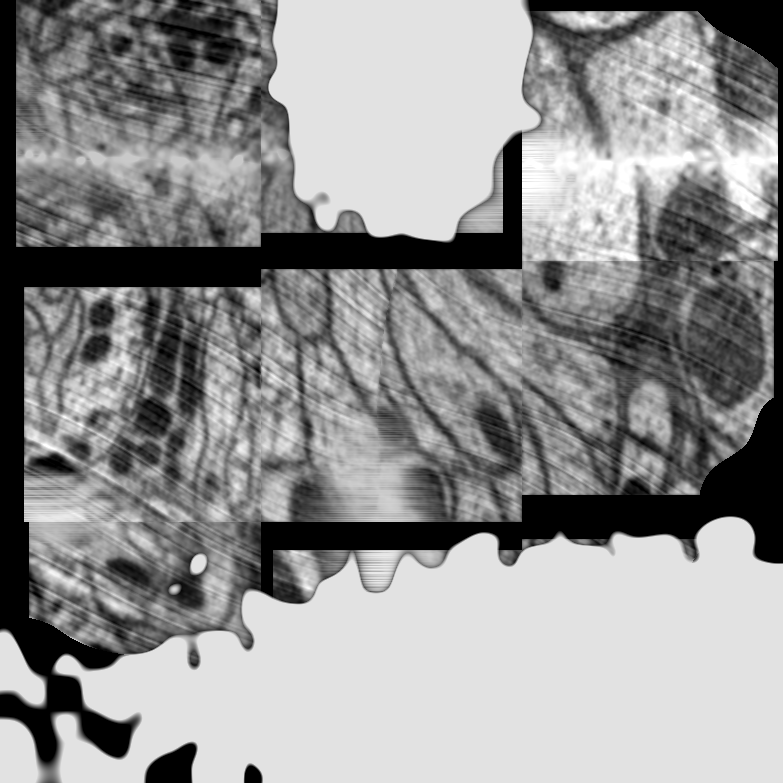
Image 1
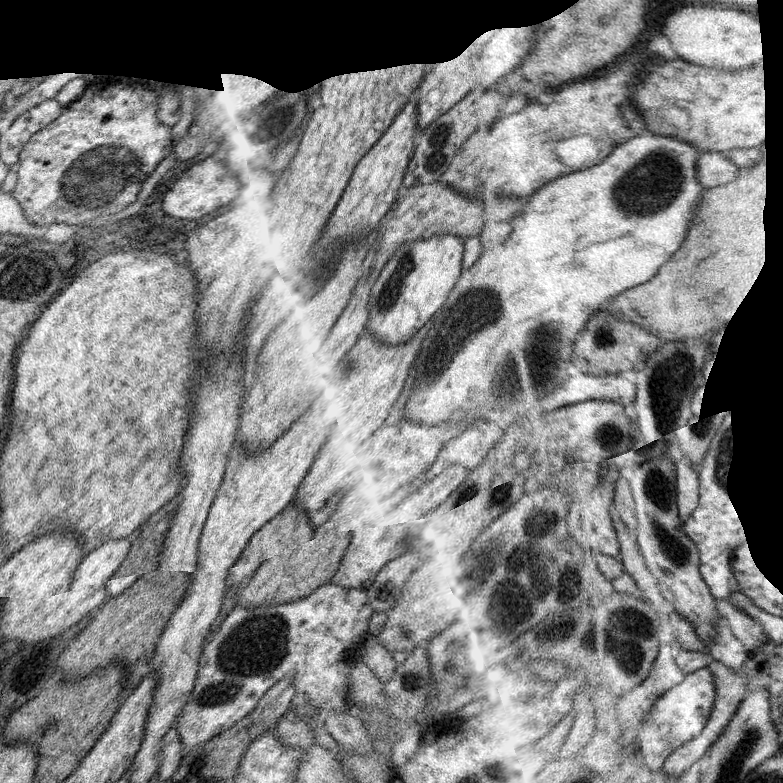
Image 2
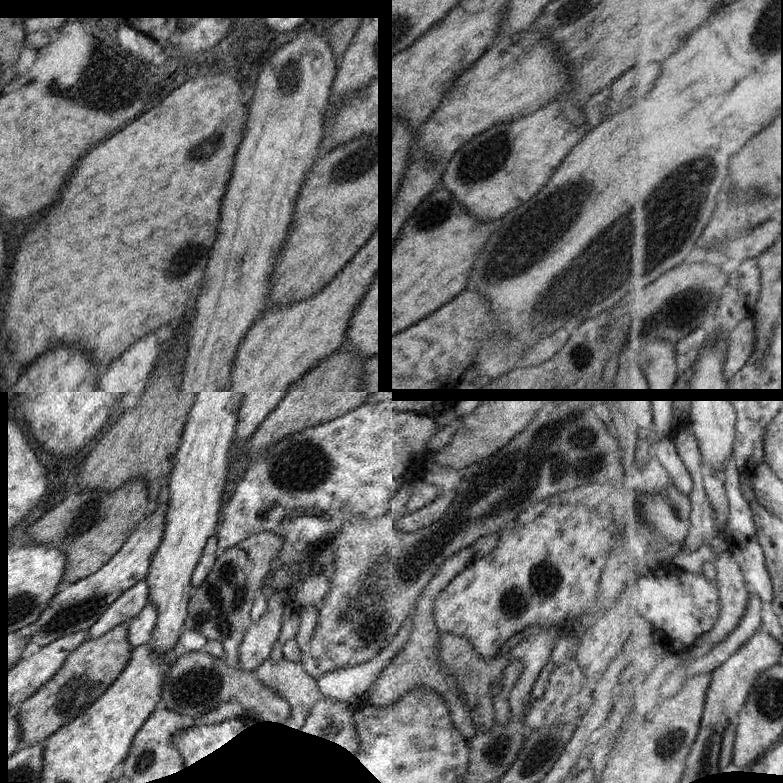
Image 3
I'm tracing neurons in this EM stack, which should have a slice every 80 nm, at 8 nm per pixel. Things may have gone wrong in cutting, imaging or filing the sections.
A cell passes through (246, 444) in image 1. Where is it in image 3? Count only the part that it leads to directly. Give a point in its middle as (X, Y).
(545, 349)

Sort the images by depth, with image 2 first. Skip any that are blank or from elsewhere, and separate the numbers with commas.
2, 1, 3

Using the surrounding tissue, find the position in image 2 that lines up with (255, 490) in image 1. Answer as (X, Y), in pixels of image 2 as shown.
(442, 462)

